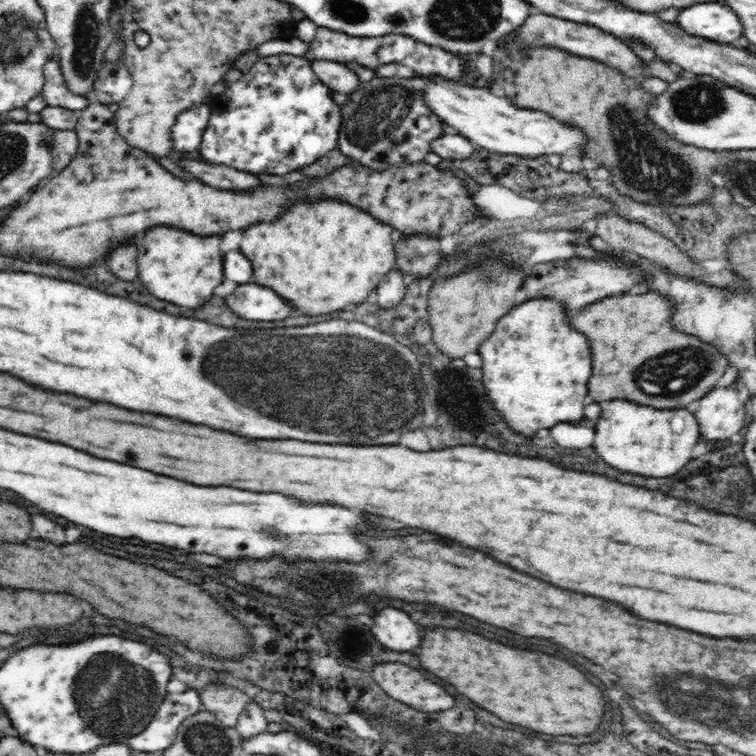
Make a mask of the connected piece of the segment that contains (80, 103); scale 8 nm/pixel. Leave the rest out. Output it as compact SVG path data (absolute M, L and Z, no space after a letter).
M50 59L43 69L45 81L41 96L46 100L47 106L59 106L75 112L88 106L90 99L76 95L66 87L66 81L56 60Z

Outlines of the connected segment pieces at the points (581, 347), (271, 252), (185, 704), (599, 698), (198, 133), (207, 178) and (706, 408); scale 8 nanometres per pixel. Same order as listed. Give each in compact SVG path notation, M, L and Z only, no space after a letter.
M551 298L526 300L502 315L495 331L480 345L488 398L498 412L504 412L504 420L516 434L532 436L540 428L584 418L586 384L592 374L590 345L570 326L567 312Z
M336 200L294 204L278 220L250 226L244 230L240 250L252 262L256 284L272 288L278 292L278 296L284 296L284 300L290 302L296 312L304 316L320 316L344 310L348 304L364 302L384 275L398 268L395 246L392 245L392 228L368 216L366 212L360 212L360 208Z
M188 688L182 693L168 693L150 724L143 732L131 736L127 744L134 752L164 751L174 742L182 722L188 716L194 716L204 710L199 691L195 689Z
M450 628L430 630L422 640L418 656L422 666L434 676L450 682L476 704L486 704L486 710L510 724L520 724L554 736L586 736L602 722L604 696L600 688L588 682L572 664L554 656L506 648L478 634Z
M209 103L198 104L180 112L172 126L172 149L178 152L196 150L200 146L208 120L210 120Z
M180 158L178 164L190 172L192 176L204 180L206 184L214 186L214 188L224 188L224 190L244 190L244 188L252 188L258 186L258 178L242 172L242 170L234 170L228 166L214 166L208 164L204 160L194 160L194 158Z
M736 386L719 387L700 400L694 412L700 424L700 434L706 440L726 440L736 432L742 432L748 402L740 402Z

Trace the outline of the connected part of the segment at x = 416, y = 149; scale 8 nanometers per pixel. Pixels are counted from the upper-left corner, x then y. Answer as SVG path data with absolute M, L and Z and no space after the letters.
M375 77L362 84L353 94L346 95L346 103L340 106L342 124L340 124L337 148L342 154L355 162L373 168L376 171L386 170L389 166L400 163L416 164L424 161L424 156L431 152L431 140L444 134L443 122L433 114L424 102L421 82L415 78Z

